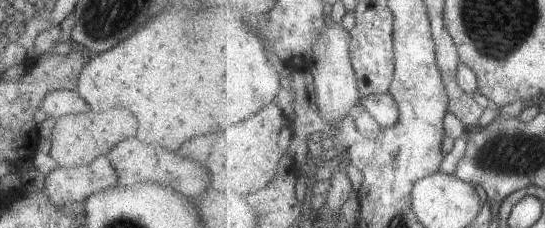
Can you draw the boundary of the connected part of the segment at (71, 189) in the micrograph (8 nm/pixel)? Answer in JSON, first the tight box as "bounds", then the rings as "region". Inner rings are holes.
{"bounds":[45,156,117,208],"region":[[[99,156],[84,166],[59,166],[51,171],[45,180],[45,192],[53,204],[65,208],[73,202],[85,202],[90,195],[117,185],[114,165],[107,156]]]}

